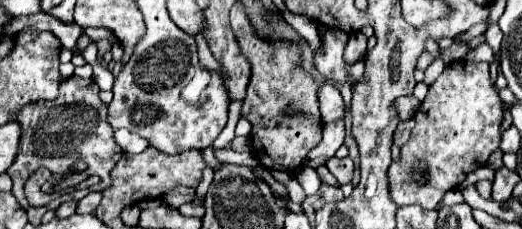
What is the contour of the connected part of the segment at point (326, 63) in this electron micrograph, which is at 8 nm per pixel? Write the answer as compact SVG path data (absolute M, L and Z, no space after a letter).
M321 26L321 34L323 34L321 52L315 54L315 66L319 74L323 74L327 80L339 80L339 82L345 82L347 74L353 74L355 82L359 82L363 78L365 64L355 62L353 66L349 66L343 60L343 50L347 46L349 34L339 28L325 28L325 26Z

